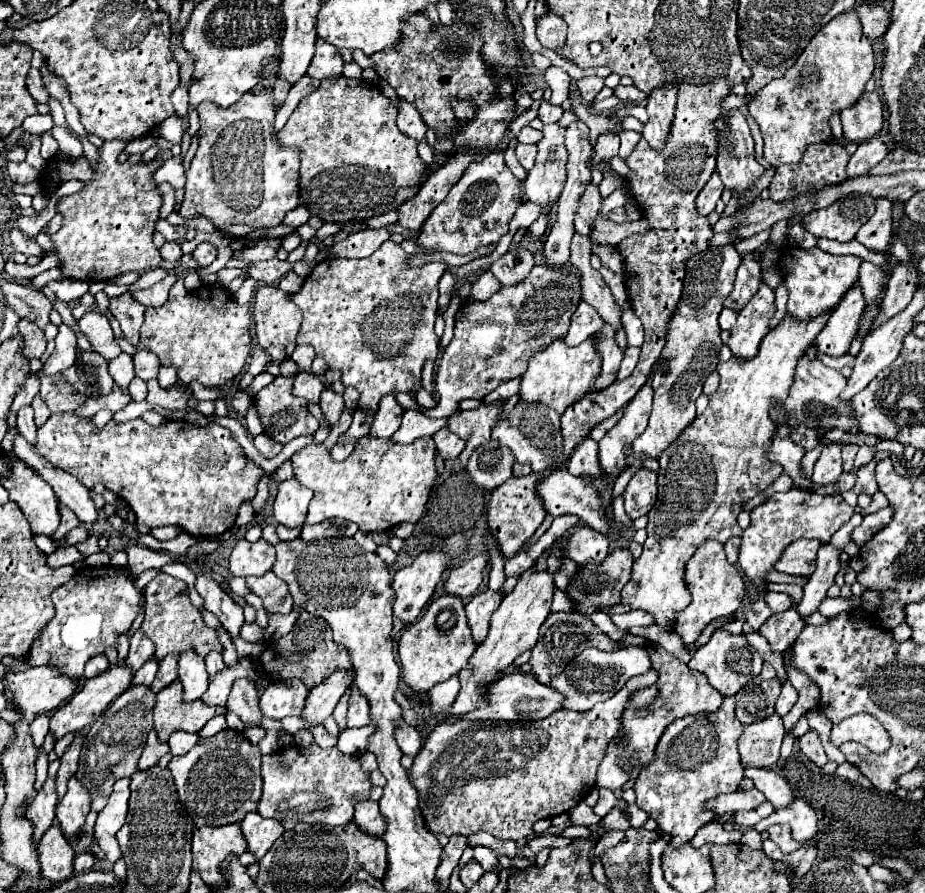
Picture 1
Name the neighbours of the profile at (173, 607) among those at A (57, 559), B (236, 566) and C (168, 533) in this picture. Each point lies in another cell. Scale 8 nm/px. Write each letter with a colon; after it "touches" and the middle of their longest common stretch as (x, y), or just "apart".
A: apart
B: apart
C: apart

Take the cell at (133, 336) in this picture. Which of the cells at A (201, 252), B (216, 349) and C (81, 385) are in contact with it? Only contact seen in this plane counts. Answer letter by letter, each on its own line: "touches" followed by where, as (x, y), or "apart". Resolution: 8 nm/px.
A: apart
B: touches (141, 326)
C: apart

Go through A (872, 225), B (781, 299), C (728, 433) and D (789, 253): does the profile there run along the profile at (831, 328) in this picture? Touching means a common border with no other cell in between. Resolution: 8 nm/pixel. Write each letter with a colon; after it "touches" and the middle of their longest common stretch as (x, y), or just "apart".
A: apart
B: apart
C: touches (823, 327)
D: touches (842, 297)

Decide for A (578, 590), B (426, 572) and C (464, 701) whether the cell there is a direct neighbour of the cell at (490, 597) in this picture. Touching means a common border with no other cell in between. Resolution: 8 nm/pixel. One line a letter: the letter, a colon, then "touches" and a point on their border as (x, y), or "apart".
A: apart
B: apart
C: touches (489, 621)

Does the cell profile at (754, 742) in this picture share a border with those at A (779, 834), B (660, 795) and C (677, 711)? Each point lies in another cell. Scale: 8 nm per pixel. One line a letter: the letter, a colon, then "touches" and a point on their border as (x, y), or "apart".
A: apart
B: touches (737, 745)
C: apart

